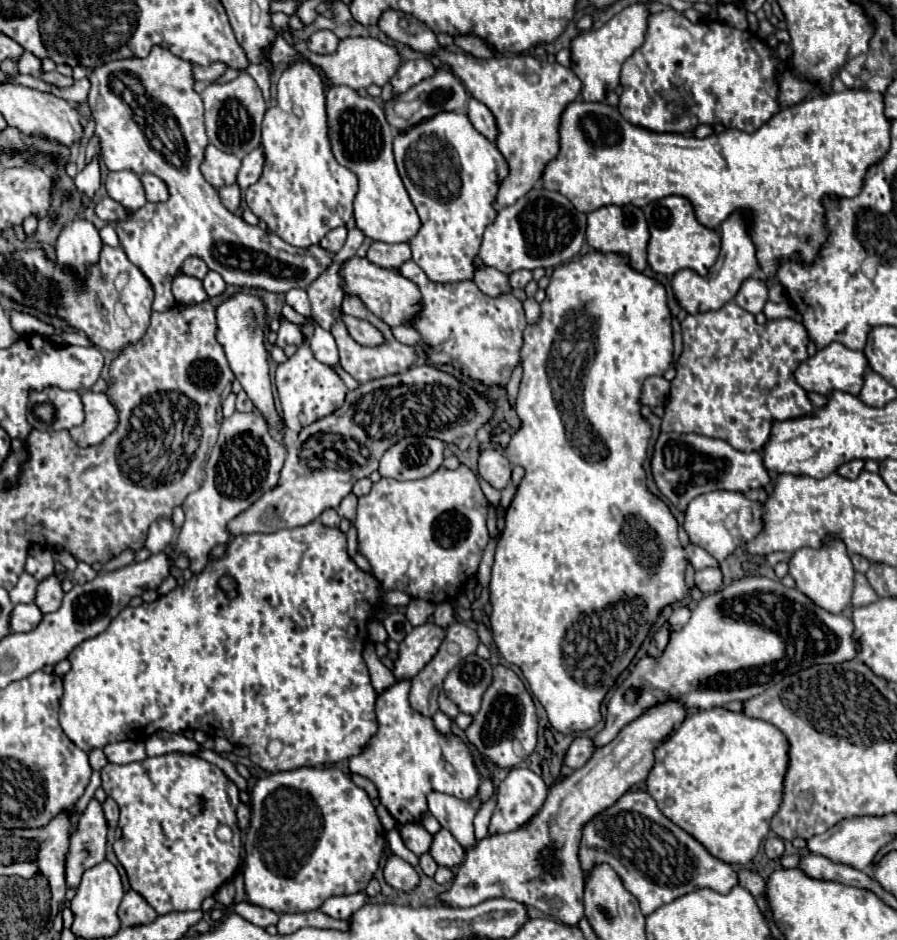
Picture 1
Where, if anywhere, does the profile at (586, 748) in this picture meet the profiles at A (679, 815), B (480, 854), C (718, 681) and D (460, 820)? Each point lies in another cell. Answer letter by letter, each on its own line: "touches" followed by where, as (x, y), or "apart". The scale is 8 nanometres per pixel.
A: apart
B: touches (583, 764)
C: touches (592, 742)
D: apart

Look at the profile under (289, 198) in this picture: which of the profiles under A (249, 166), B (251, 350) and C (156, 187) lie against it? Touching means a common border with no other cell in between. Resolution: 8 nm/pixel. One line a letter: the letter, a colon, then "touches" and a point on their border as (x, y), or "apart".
A: touches (262, 169)
B: apart
C: apart

